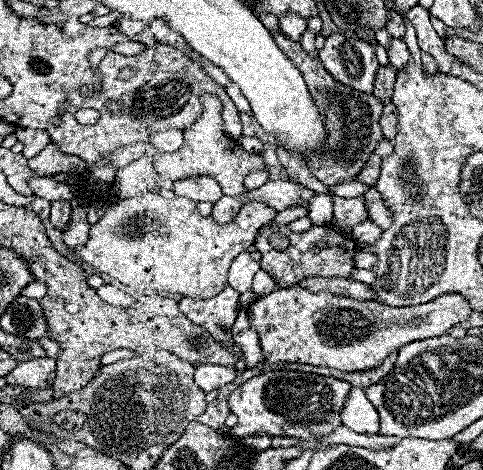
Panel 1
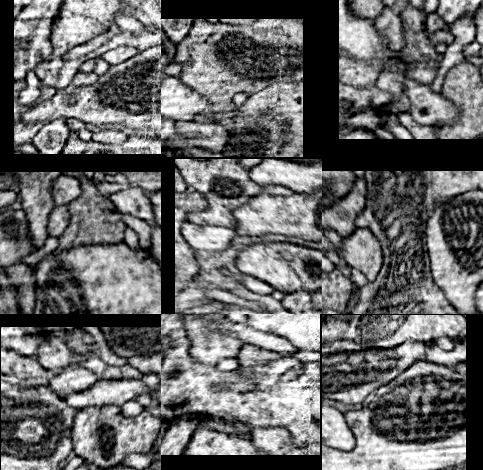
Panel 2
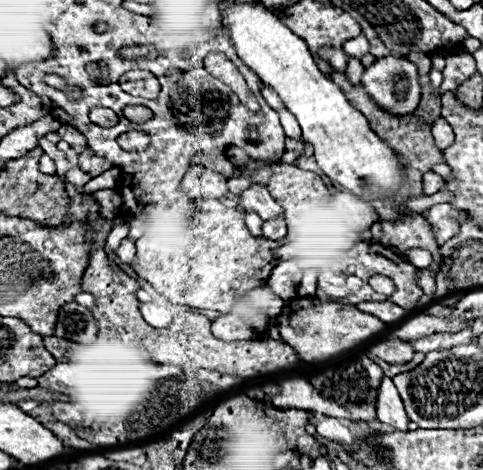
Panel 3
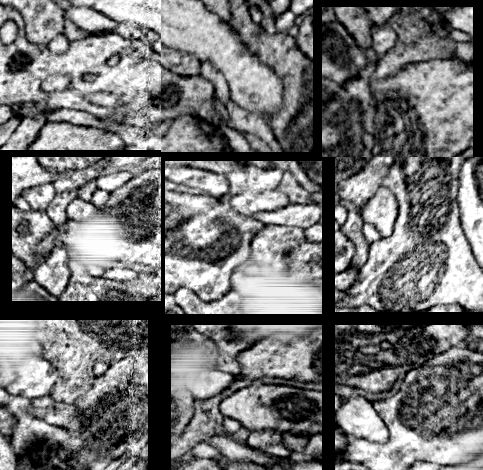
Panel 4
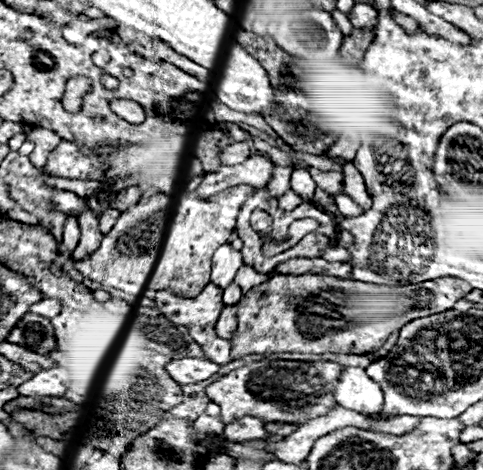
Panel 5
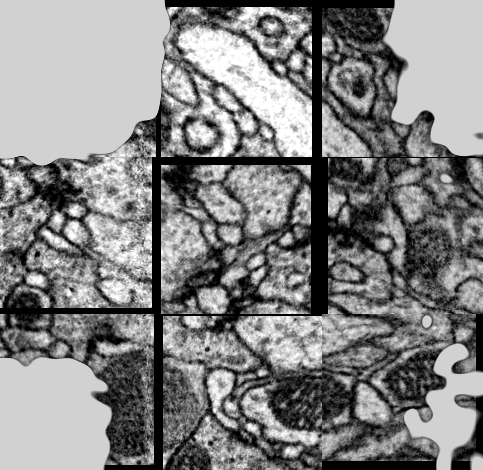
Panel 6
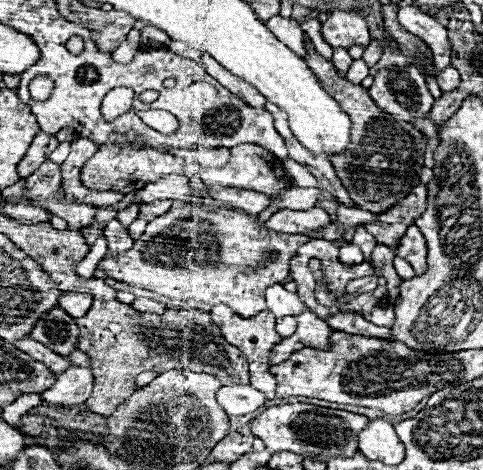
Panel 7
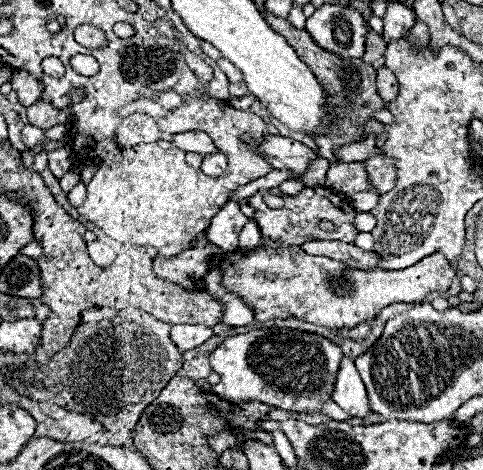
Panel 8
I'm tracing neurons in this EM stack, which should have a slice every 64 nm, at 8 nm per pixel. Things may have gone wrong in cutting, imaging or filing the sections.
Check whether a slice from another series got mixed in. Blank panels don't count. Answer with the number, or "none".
none

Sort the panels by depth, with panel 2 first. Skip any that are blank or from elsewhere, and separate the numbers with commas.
2, 4, 7, 5, 1, 8, 3, 6

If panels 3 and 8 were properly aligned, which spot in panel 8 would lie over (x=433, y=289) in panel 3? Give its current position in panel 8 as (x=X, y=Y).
(x=378, y=230)

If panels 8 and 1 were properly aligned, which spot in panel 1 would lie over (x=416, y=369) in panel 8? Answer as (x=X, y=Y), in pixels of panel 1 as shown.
(x=431, y=392)

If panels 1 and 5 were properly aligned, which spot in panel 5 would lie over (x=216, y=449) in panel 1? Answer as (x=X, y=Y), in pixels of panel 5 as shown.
(x=199, y=438)

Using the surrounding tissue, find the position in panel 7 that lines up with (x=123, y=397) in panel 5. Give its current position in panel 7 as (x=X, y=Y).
(x=181, y=431)

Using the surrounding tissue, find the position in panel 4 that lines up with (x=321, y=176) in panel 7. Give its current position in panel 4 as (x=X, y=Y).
(x=269, y=146)

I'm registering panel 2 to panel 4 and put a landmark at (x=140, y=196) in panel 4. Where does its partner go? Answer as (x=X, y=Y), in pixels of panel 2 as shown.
(x=141, y=70)

